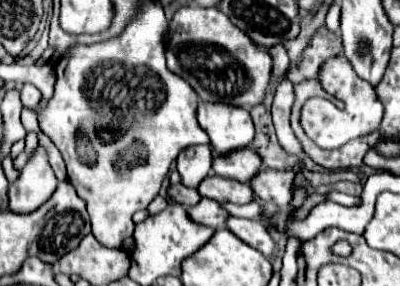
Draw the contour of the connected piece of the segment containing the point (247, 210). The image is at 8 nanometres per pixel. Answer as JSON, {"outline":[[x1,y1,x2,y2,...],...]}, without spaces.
{"outline":[[250,202,250,204,244,204,244,206,224,204,222,208,226,208,230,216,242,216,242,218,256,218,256,216,260,214,260,206,258,206,258,202]]}

